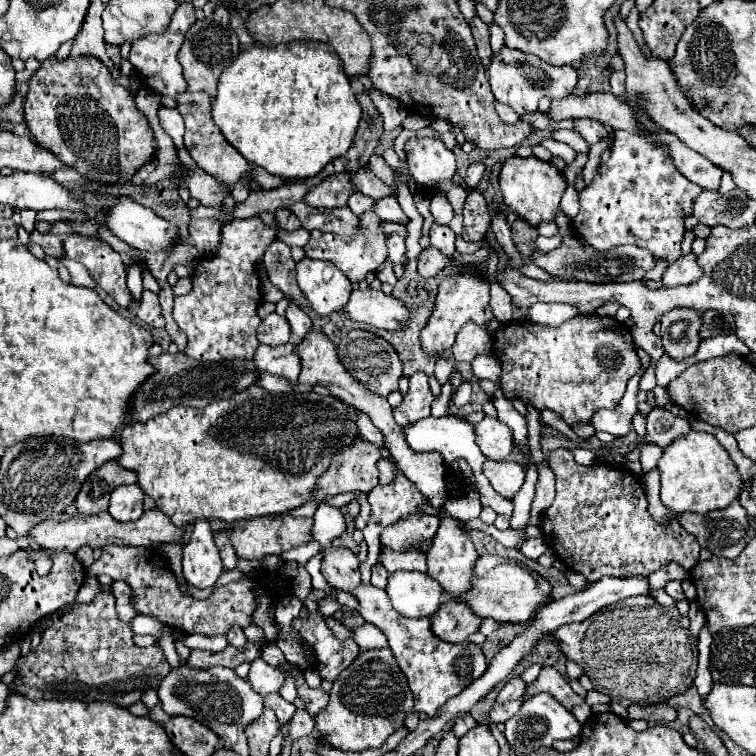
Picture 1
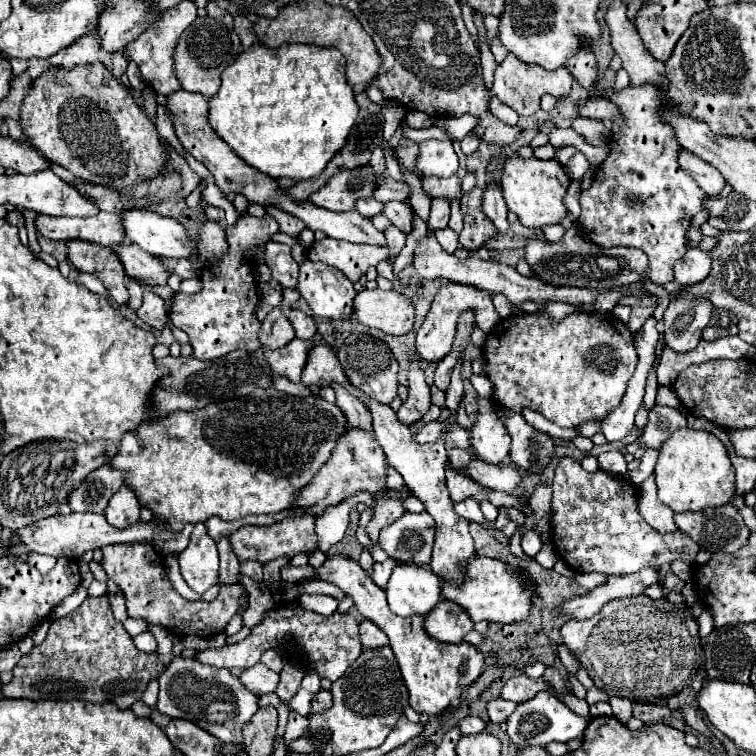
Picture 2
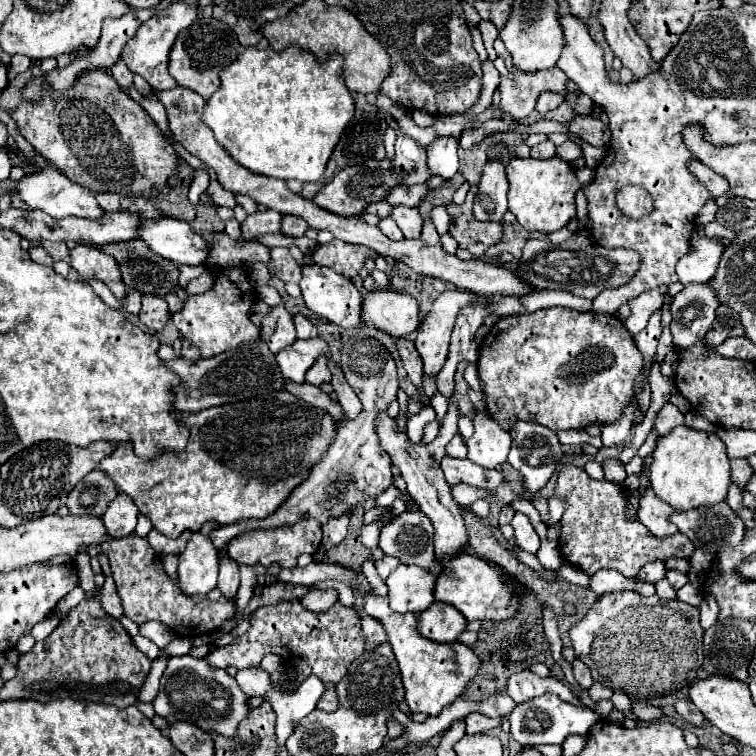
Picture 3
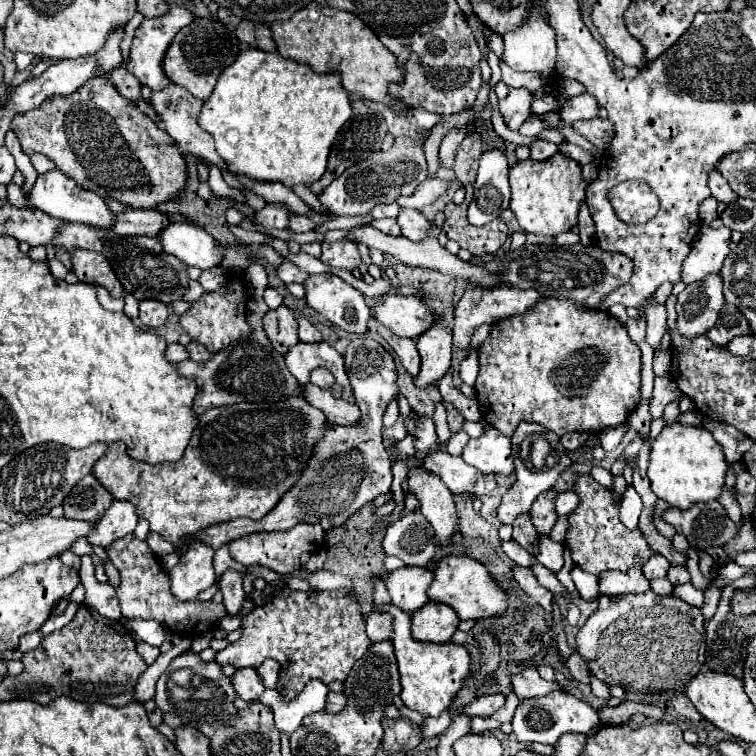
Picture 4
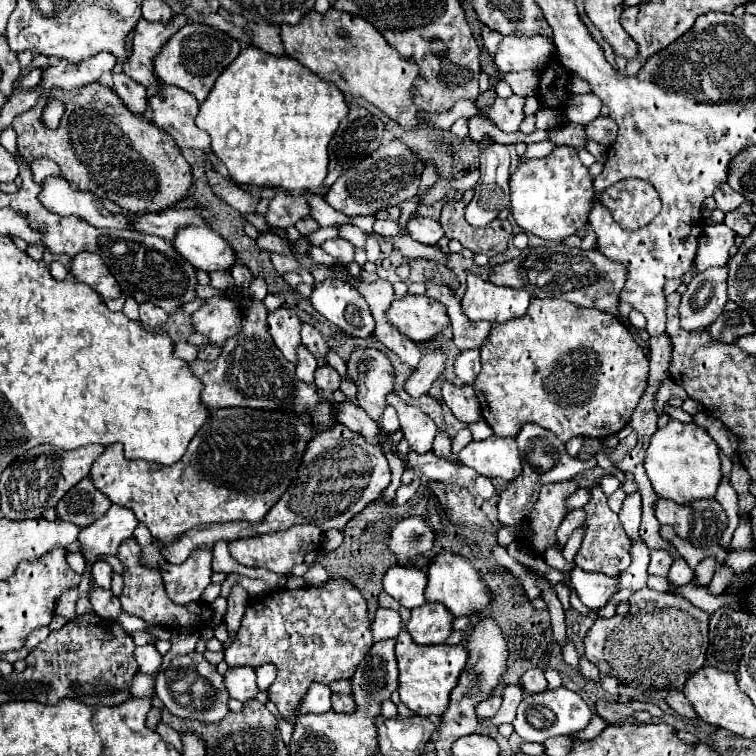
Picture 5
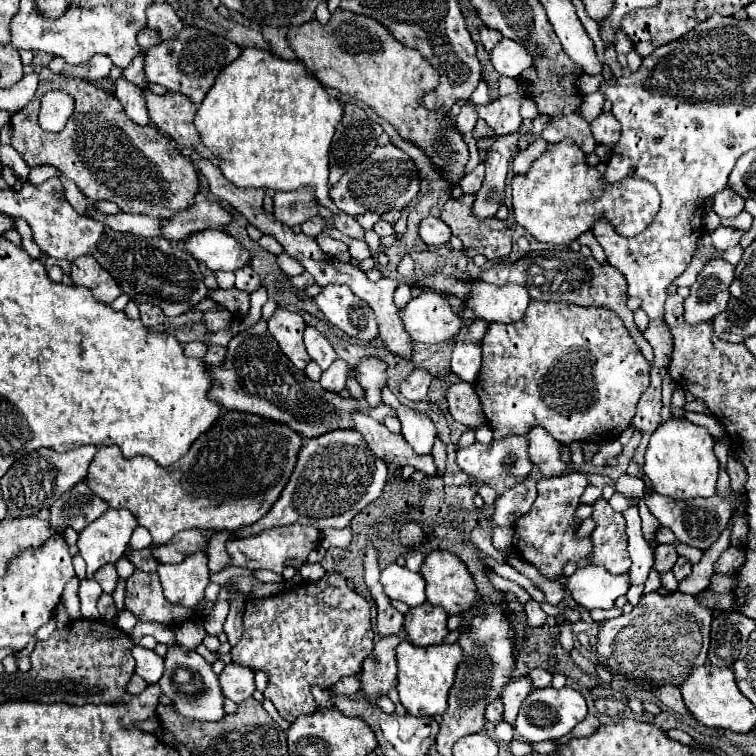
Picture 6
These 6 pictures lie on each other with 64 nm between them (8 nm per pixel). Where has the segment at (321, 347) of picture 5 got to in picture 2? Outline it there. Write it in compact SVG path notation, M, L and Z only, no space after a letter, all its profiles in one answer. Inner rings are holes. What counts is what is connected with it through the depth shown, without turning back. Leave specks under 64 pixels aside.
M288 310L286 316L288 316L290 324L292 324L294 330L296 330L296 338L300 338L300 340L310 340L310 338L316 334L316 324L314 324L314 320L312 320L308 314L304 314L302 310Z

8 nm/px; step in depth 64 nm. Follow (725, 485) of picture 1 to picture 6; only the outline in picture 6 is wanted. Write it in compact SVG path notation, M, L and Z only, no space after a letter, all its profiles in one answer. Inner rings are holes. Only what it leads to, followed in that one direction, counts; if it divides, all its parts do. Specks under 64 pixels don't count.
M670 418L660 424L650 436L650 444L644 456L644 472L652 480L652 488L658 494L674 500L688 500L696 496L714 496L718 480L718 460L714 456L714 438L702 426L694 426L686 418Z

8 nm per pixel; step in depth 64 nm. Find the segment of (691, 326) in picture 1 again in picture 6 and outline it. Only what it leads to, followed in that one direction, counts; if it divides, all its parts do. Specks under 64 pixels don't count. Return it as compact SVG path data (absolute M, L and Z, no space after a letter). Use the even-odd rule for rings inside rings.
M726 260L708 262L698 280L690 286L690 296L684 298L684 320L690 326L710 322L716 314L726 310L730 298L730 282L734 280L734 266Z

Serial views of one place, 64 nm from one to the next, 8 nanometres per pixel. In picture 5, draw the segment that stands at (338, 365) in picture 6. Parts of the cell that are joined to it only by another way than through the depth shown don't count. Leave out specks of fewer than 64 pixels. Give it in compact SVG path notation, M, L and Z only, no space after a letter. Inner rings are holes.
M322 366L314 372L314 384L318 386L318 390L322 390L326 397L339 389L340 377L335 370L329 366Z

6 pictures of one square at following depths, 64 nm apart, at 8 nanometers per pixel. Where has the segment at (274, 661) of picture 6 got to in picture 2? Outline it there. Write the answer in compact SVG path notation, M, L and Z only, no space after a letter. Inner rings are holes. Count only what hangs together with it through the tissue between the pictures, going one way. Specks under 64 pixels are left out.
M278 606L274 610L270 610L262 624L258 624L256 628L252 628L252 634L238 642L238 644L230 644L230 646L222 646L218 650L202 650L196 654L196 660L202 664L210 664L210 666L218 666L218 668L250 668L254 664L260 662L262 652L266 652L268 648L282 648L288 652L288 642L296 642L302 650L302 662L308 664L310 668L314 668L320 678L328 678L328 680L338 680L342 676L342 672L346 672L346 668L360 656L362 646L358 640L358 622L354 620L354 616L350 614L334 614L330 618L320 616L316 612L310 610L290 610L286 606Z

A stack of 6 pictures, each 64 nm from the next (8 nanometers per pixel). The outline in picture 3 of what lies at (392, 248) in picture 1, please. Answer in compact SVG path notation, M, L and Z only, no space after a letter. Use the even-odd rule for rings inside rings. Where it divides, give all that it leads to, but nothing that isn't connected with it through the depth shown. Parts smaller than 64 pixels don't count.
M384 218L384 220L378 224L378 228L380 228L380 230L382 230L390 240L404 240L400 228L398 228L390 218Z

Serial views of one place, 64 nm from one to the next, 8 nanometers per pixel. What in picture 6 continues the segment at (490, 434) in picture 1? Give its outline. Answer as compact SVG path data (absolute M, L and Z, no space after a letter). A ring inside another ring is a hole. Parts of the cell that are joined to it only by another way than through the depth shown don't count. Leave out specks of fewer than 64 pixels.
M508 436L494 440L490 444L474 442L468 448L460 448L458 466L472 478L496 478L512 474L516 478L526 478L530 474L528 442L524 436ZM512 456L512 464L504 460Z

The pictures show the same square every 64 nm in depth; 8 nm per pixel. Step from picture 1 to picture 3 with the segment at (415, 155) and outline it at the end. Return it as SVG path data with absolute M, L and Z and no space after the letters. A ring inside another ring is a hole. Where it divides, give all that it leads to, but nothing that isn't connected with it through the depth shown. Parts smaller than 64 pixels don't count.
M452 136L438 138L426 146L426 164L432 174L438 174L442 178L452 178L458 172L456 146L458 140Z

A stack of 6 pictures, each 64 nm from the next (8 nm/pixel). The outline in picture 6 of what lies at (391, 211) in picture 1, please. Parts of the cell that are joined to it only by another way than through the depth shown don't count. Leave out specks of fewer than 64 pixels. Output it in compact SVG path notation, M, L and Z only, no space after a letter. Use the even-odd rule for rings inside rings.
M428 216L418 224L418 236L428 246L440 246L448 242L452 234L450 234L450 228L446 228L446 224L440 218Z

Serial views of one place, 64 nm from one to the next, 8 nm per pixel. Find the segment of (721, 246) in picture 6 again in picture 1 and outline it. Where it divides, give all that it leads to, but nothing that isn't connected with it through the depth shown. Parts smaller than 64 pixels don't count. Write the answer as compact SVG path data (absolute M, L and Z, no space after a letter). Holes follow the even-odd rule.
M688 254L688 256L680 256L678 260L674 260L668 270L662 274L662 286L666 288L674 288L678 284L690 284L694 280L698 280L698 276L702 276L702 270L696 264L696 256Z

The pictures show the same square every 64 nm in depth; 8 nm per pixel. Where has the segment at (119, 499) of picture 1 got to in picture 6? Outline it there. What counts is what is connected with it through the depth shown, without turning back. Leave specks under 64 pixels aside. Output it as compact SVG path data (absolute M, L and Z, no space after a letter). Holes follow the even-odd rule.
M108 508L80 532L78 550L86 562L86 578L92 578L96 568L114 564L124 554L136 526L138 522L130 512Z

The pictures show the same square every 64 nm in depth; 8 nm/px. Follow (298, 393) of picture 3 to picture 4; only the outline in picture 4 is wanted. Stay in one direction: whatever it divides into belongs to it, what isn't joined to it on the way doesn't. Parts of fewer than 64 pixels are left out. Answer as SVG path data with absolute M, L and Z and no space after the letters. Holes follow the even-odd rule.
M304 384L300 388L300 396L308 404L320 408L326 414L330 424L356 424L358 422L358 416L360 416L358 406L348 404L342 398L334 398L328 390L322 390L314 384Z

